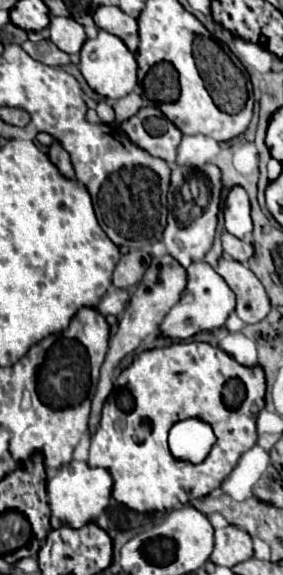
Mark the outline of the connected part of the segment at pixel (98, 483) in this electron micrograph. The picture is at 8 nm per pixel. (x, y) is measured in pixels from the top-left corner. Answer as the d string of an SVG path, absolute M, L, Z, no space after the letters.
M72 460L70 464L62 466L58 474L48 482L46 492L52 514L72 528L82 528L90 522L96 522L106 510L112 494L112 476L104 468L90 468L86 462Z

